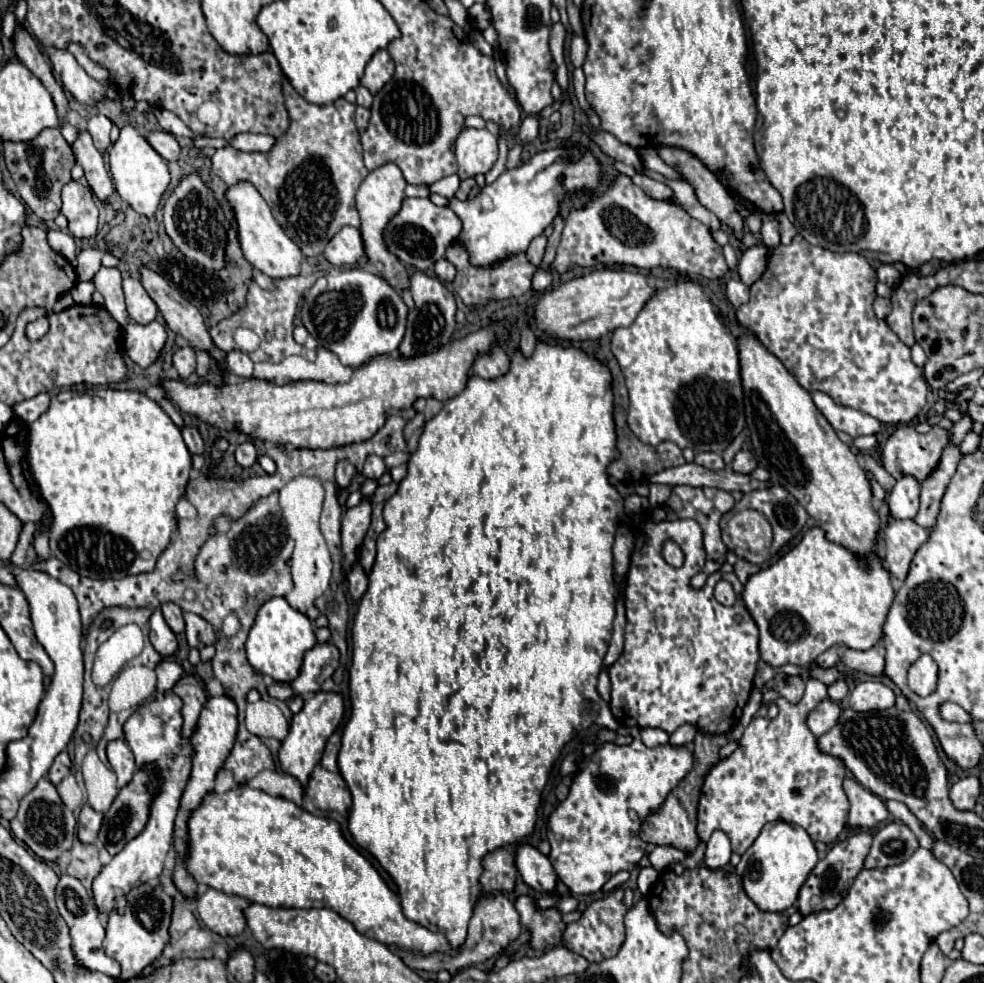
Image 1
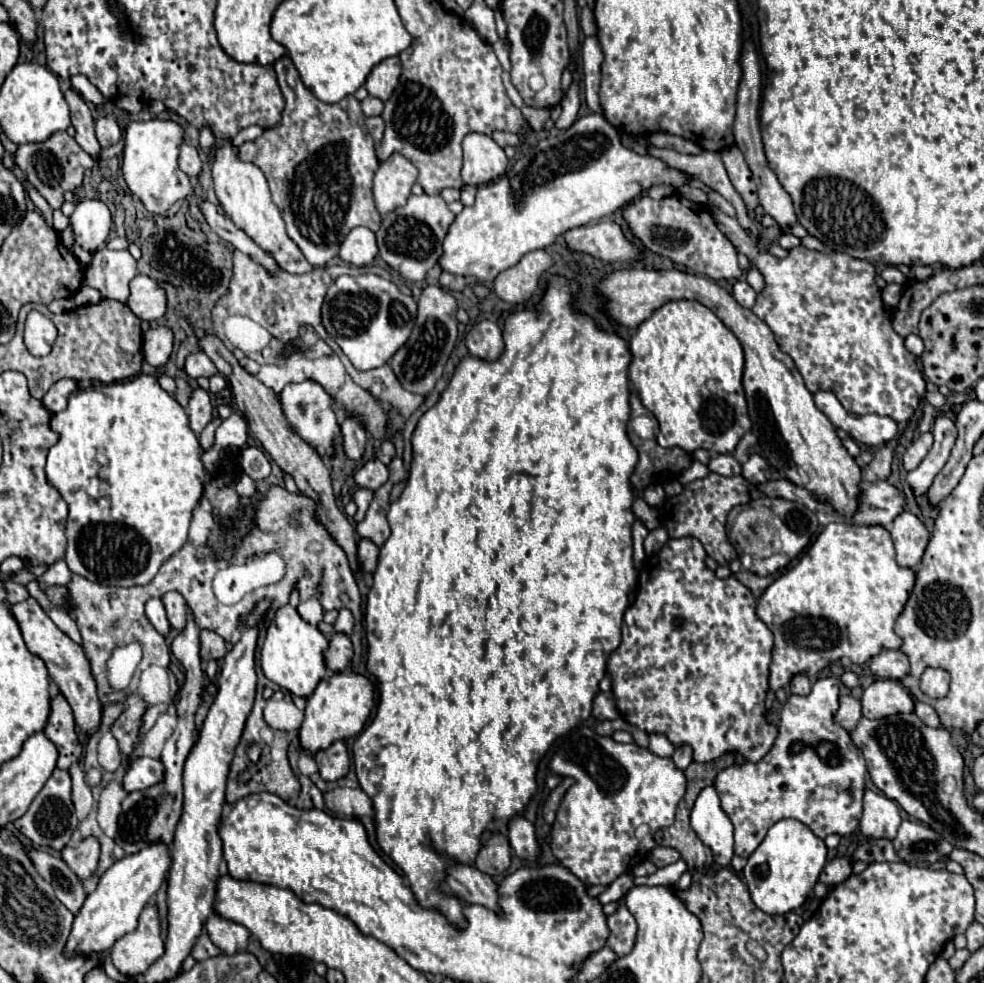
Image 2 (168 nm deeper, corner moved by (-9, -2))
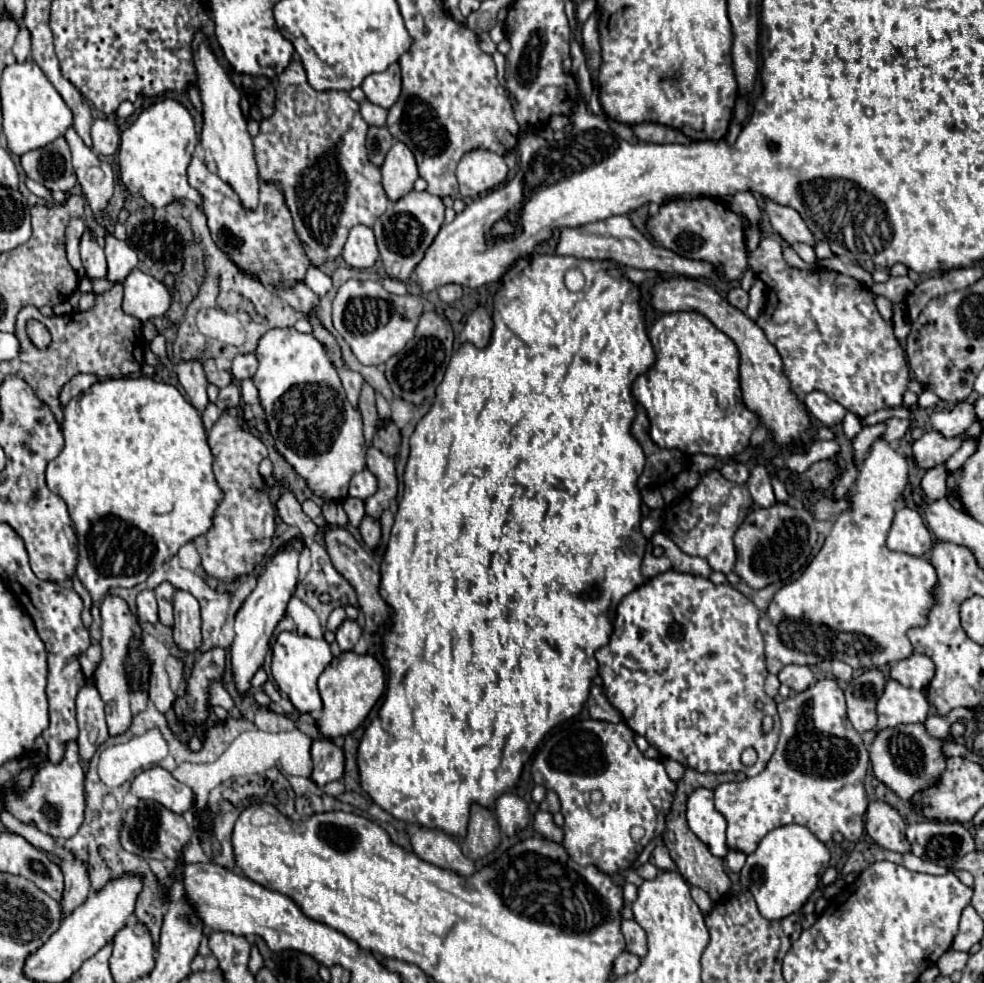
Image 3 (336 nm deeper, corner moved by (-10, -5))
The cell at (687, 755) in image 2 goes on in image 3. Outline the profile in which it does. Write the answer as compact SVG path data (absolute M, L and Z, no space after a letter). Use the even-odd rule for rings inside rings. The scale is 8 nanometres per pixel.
M664 759L662 765L666 767L666 773L668 773L668 777L670 777L672 781L680 781L680 779L684 777L684 767L682 767L680 763L676 763L676 761L672 761L672 759Z

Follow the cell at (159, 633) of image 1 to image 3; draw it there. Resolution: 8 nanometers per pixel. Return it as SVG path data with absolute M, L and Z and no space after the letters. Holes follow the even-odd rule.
M144 589L138 593L136 613L138 613L140 621L148 621L148 623L158 621L158 605L154 603L154 591L152 589Z

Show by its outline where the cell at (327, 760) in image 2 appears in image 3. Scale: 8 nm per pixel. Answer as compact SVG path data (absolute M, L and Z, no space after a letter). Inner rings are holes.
M316 739L310 747L312 755L312 775L310 779L324 787L330 781L338 781L344 773L344 753L330 739Z

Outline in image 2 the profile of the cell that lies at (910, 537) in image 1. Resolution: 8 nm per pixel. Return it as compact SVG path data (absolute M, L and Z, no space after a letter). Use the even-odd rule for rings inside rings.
M901 512L891 524L891 538L897 552L897 564L915 570L929 544L929 530L911 512Z

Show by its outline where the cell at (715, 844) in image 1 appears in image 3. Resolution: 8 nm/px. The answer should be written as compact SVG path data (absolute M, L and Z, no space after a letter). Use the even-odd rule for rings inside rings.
M700 787L688 795L686 821L690 831L704 841L714 855L724 857L728 853L726 819L714 807L714 791Z

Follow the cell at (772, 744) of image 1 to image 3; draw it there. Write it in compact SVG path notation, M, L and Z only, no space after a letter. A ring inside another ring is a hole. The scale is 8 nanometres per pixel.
M820 679L810 685L806 691L796 693L778 703L778 715L782 721L780 739L772 759L768 761L766 769L756 777L744 779L740 783L724 783L716 793L716 809L726 819L726 845L728 849L752 853L760 839L776 827L798 823L808 827L820 841L832 839L832 833L840 831L848 841L858 841L864 823L862 817L868 807L868 797L864 791L864 777L870 767L868 751L862 743L858 731L854 731L850 719L846 717L846 703L844 693L834 679Z

